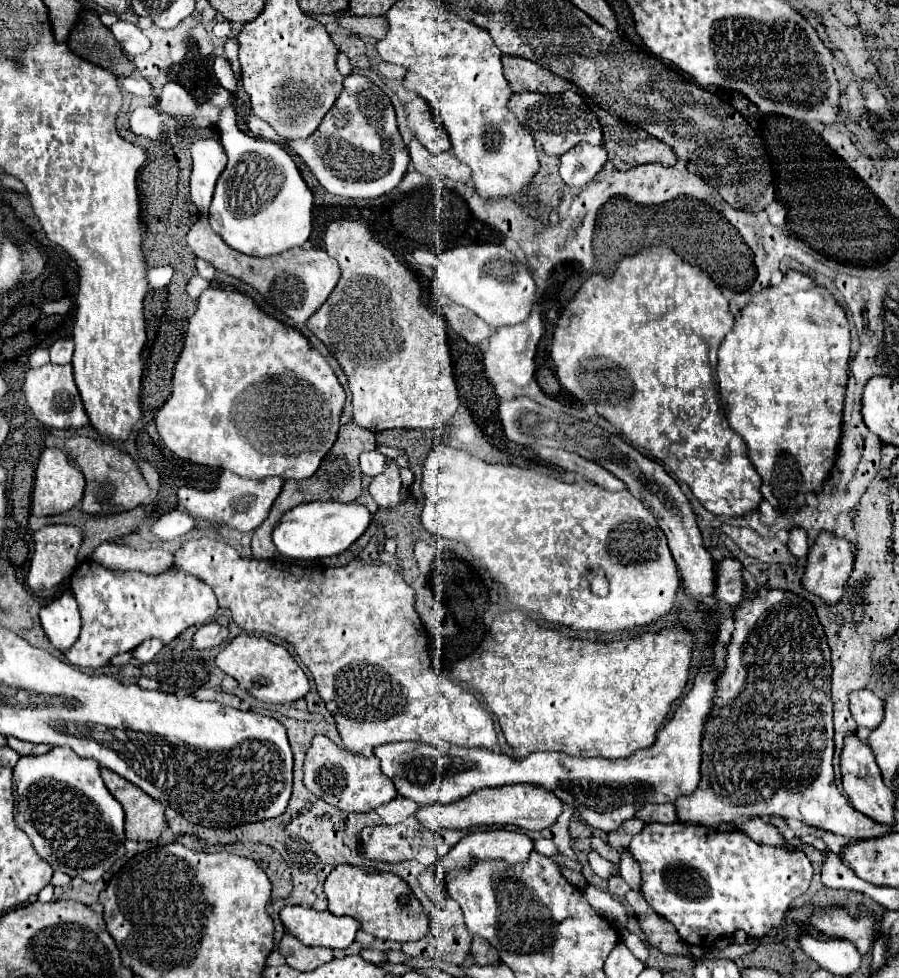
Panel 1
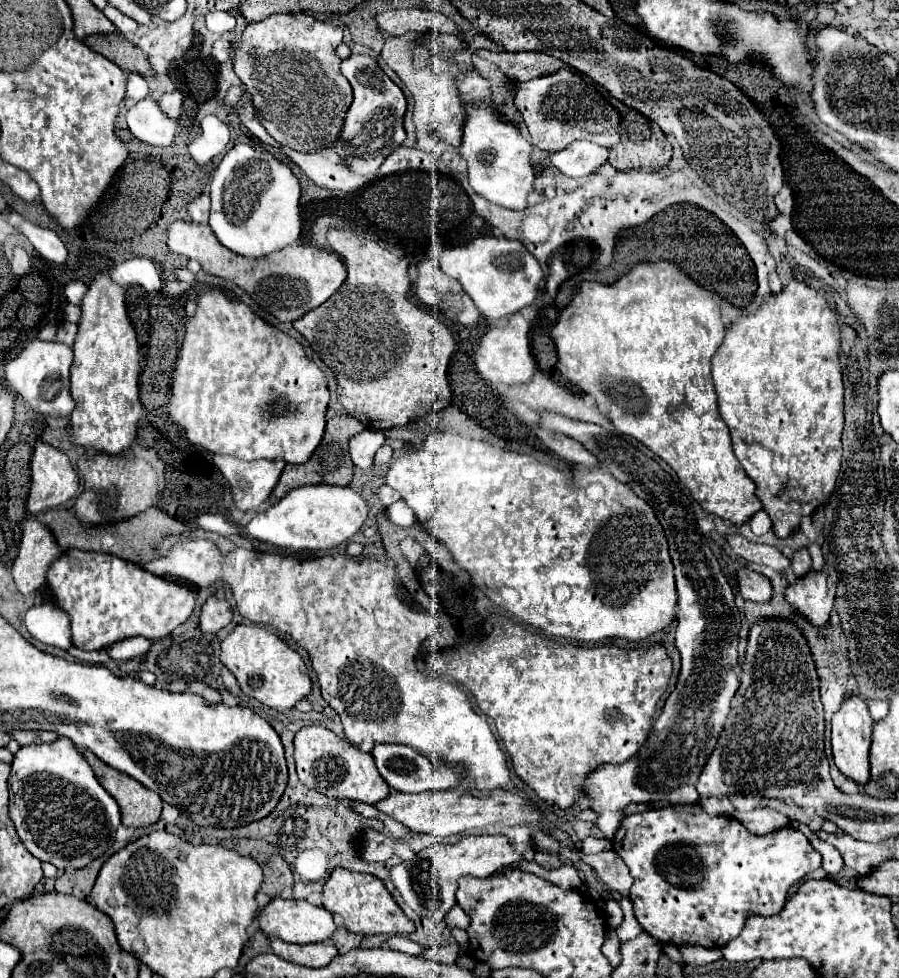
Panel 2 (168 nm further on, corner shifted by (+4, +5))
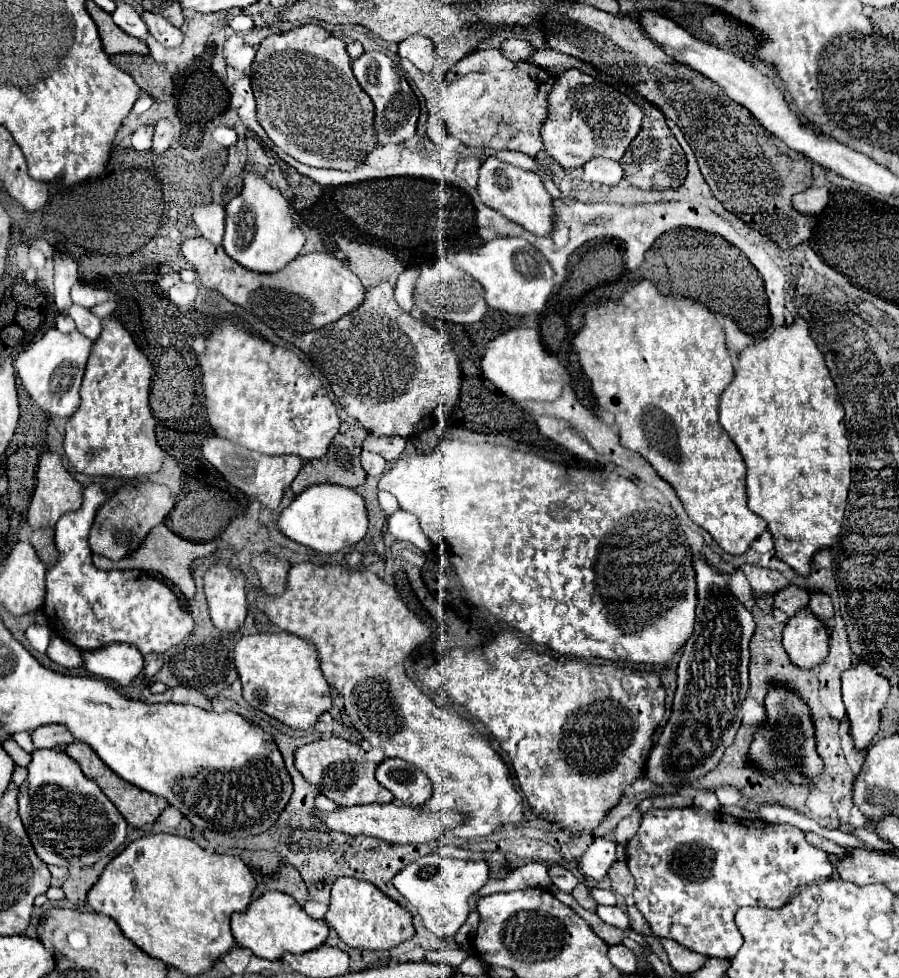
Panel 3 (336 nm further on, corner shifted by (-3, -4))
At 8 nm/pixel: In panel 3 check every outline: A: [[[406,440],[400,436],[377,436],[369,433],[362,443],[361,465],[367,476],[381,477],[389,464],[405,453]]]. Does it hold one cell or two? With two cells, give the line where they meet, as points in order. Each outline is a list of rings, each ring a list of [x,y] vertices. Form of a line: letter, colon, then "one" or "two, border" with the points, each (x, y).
A: two, border (362, 451), (375, 452), (388, 464)

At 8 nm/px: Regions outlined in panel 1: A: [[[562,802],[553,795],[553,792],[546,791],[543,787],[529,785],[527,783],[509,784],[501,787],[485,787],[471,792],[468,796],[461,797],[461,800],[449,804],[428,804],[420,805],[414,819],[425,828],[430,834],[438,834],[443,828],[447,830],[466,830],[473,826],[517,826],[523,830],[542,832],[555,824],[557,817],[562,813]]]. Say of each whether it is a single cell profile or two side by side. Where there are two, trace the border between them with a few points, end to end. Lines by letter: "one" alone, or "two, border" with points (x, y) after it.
A: one

